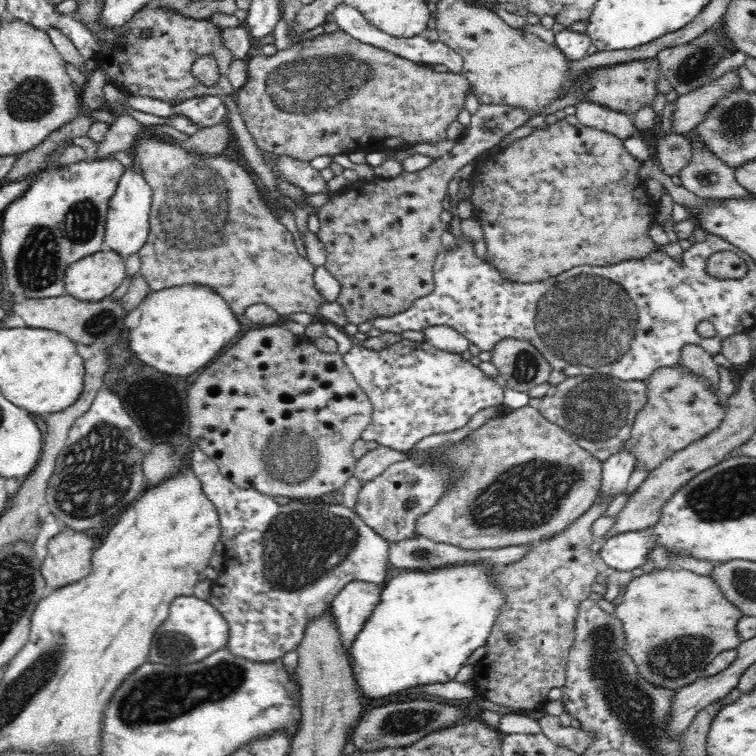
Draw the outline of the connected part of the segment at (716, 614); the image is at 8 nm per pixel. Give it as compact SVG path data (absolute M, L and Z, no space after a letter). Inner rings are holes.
M669 566L664 570L653 570L650 573L645 573L639 578L633 578L633 580L628 584L627 589L622 593L616 593L617 605L614 612L614 616L622 620L622 625L624 625L624 631L626 631L626 653L634 659L634 663L638 666L638 673L644 680L648 680L653 686L662 686L670 689L678 689L680 687L686 687L691 683L694 683L700 678L701 672L705 669L705 666L720 652L724 650L732 650L732 648L738 648L740 642L743 638L738 635L736 631L736 624L738 624L738 619L742 619L742 612L731 604L724 597L722 589L718 588L718 584L713 582L710 577L704 577L698 574L690 572L690 570L684 570L675 568L674 566Z

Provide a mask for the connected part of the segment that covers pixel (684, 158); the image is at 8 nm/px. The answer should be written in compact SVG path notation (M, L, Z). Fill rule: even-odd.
M670 134L656 140L656 158L664 173L670 177L680 174L690 164L693 148L687 135Z

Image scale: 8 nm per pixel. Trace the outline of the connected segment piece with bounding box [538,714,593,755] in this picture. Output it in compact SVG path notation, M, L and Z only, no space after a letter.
M545 715L539 721L541 732L544 733L557 747L565 746L581 755L593 741L591 730L582 730L563 726L556 716Z

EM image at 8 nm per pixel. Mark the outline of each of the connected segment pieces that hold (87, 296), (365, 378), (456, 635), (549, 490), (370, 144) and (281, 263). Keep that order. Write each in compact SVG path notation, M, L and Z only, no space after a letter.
M110 250L72 262L65 270L64 282L68 295L84 302L98 302L110 296L126 277L125 258Z
M402 339L385 349L373 351L362 344L354 345L346 354L343 361L353 374L358 386L373 404L373 415L370 424L362 432L361 439L365 442L378 442L379 446L386 446L403 453L412 450L422 438L430 434L454 432L468 424L468 421L478 410L500 406L504 402L504 384L494 377L487 376L479 367L464 360L461 354L440 350L432 344L412 342Z
M478 561L478 564L450 564L450 566L444 566L440 570L430 570L425 572L424 570L401 570L395 573L392 580L388 581L382 586L382 592L380 594L380 601L377 608L373 611L373 614L366 620L364 628L360 630L360 634L356 636L356 640L352 642L350 646L349 664L353 670L353 676L357 681L356 687L360 691L360 696L368 696L368 698L388 698L388 696L396 696L403 690L416 687L416 686L428 686L428 684L434 684L434 682L452 682L455 681L455 677L462 668L462 664L470 658L470 655L476 648L487 644L488 636L490 636L490 630L494 626L497 617L501 614L503 605L507 602L507 597L502 593L500 585L497 584L495 578L500 575L506 567L490 568L487 570L487 566L482 561Z
M530 405L512 410L507 416L500 418L491 418L487 420L480 428L472 431L469 436L463 440L456 442L450 446L450 450L446 454L440 454L440 461L452 465L454 478L452 478L452 486L446 490L446 494L422 516L418 516L416 520L417 534L430 539L430 541L438 543L452 544L462 549L481 550L481 549L498 549L507 548L508 546L523 546L523 544L540 543L547 537L552 537L556 532L561 533L567 529L577 518L580 518L595 503L596 494L602 486L602 461L594 457L592 453L582 448L561 426L546 420L539 410Z
M340 30L332 33L323 33L313 39L306 39L295 43L292 47L280 50L272 56L251 53L244 61L248 66L249 78L246 85L238 90L235 102L237 102L244 125L246 125L246 129L254 137L257 147L265 152L274 152L275 154L290 156L308 162L314 160L316 156L324 154L336 156L339 159L346 159L357 151L368 153L372 151L401 150L418 143L436 144L445 141L447 140L448 127L457 120L458 113L465 108L466 96L474 95L470 82L466 81L466 77L462 74L452 72L440 74L440 72L429 70L429 68L423 68L422 64L411 62L394 53L366 44L350 36L347 32Z
M148 133L141 135L141 138L136 140L133 158L135 166L137 166L136 169L140 171L153 190L153 200L149 214L150 232L148 232L146 244L138 250L141 260L139 275L145 280L145 284L150 285L151 290L159 291L165 288L182 285L210 286L222 296L235 314L243 314L246 308L252 306L252 304L264 303L271 306L280 316L296 313L308 313L312 315L317 313L318 307L321 304L327 302L316 288L314 282L315 266L306 257L302 257L298 251L296 251L292 233L276 218L271 198L267 198L267 194L263 194L263 185L259 182L258 177L254 175L253 172L250 172L250 170L247 170L244 165L239 164L237 160L231 159L228 155L224 155L223 153L205 158L203 154L186 152L177 144L177 141L152 137L152 135L148 135Z

